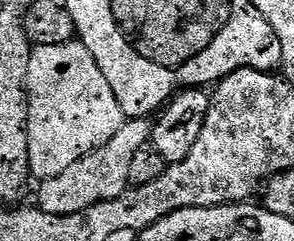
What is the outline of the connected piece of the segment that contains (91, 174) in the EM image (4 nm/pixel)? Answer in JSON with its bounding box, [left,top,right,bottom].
[37,118,152,215]

